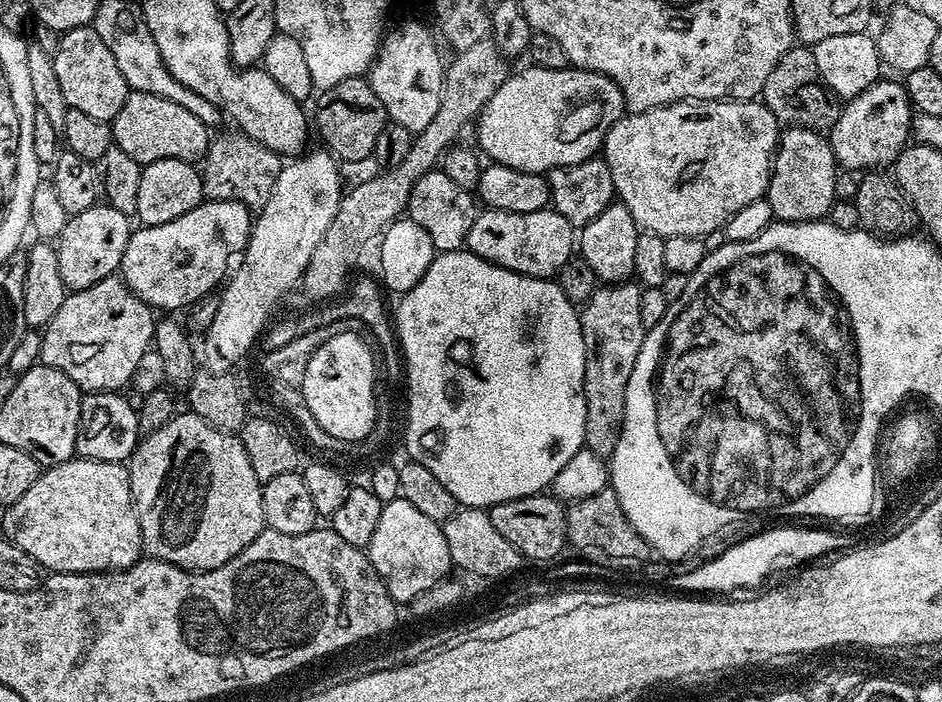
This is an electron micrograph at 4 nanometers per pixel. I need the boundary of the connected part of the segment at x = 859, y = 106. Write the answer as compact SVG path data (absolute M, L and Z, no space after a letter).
M881 78L860 96L855 96L843 105L840 117L836 119L836 125L830 130L832 149L836 155L836 163L841 169L844 168L868 168L864 170L884 170L887 166L895 165L900 157L900 151L909 143L912 131L912 118L914 109L908 101L908 90L903 83L896 80Z

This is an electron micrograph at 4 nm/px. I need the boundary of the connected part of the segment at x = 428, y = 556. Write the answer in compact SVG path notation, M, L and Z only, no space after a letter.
M401 498L384 504L378 518L378 530L374 530L374 538L369 542L366 551L392 599L404 606L431 593L449 575L448 568L453 567L443 527Z

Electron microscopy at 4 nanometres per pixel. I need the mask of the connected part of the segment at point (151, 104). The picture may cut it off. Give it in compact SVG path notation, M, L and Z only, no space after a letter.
M129 91L122 110L111 121L111 126L115 147L130 154L130 158L142 166L162 158L199 161L208 151L210 143L210 130L197 116L190 114L190 110L178 106L178 102L145 92Z

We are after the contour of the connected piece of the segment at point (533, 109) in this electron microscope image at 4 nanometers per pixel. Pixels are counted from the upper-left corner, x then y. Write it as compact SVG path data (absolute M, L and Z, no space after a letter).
M527 66L521 72L513 71L508 79L496 84L496 93L484 103L474 121L479 151L489 161L510 166L523 172L547 174L554 168L565 168L593 159L604 147L604 135L625 115L624 96L620 87L608 76L587 72L585 68L569 66L546 70Z

